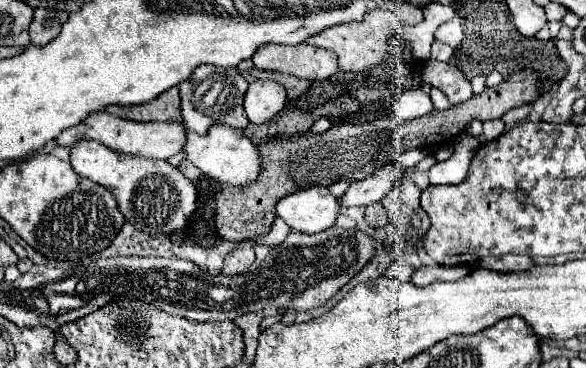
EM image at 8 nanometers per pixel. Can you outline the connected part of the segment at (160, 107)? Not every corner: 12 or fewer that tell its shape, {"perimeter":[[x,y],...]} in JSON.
{"perimeter":[[178,86],[142,106],[106,112],[134,122],[182,122]]}

